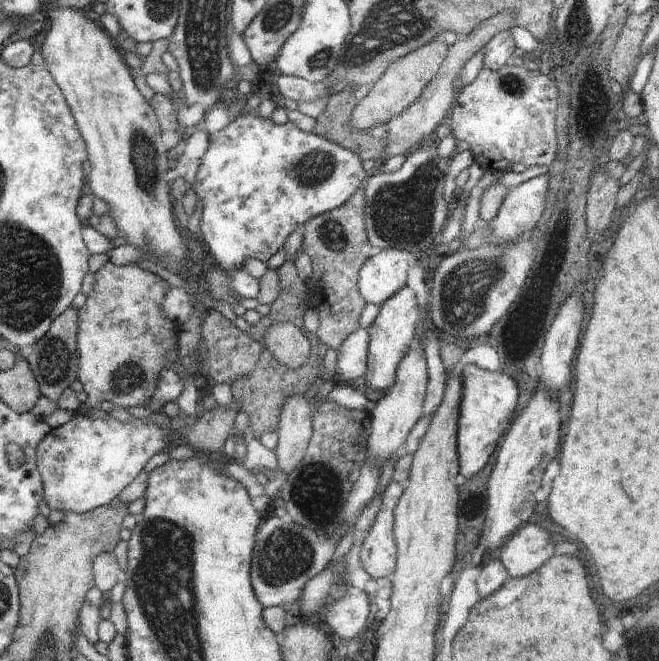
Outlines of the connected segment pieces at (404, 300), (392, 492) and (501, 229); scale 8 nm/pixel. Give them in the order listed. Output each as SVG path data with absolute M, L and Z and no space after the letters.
M407 284L398 290L390 300L380 306L379 314L369 327L369 348L366 374L361 379L364 386L372 390L389 391L394 385L398 366L408 348L419 338L422 316L415 300L414 286Z
M394 480L388 484L374 526L362 542L360 561L372 581L383 577L390 579L396 568L397 547L393 525L395 509L403 491L404 488Z
M550 173L510 187L500 212L492 218L492 222L484 225L492 228L492 236L487 239L487 244L516 242L528 230L536 231L546 208L549 179Z

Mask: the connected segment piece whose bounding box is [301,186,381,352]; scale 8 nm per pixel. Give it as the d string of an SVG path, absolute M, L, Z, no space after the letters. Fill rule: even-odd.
M363 186L356 188L348 201L339 208L320 216L310 218L302 227L304 253L312 261L313 274L309 280L322 294L328 310L319 312L318 339L328 349L338 351L344 340L360 327L363 309L367 306L358 289L359 271L364 262L381 250L370 246L365 228L365 194Z

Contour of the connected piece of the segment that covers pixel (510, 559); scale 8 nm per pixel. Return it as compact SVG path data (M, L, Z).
M536 524L522 525L502 546L500 562L511 578L536 572L555 555L551 532Z

